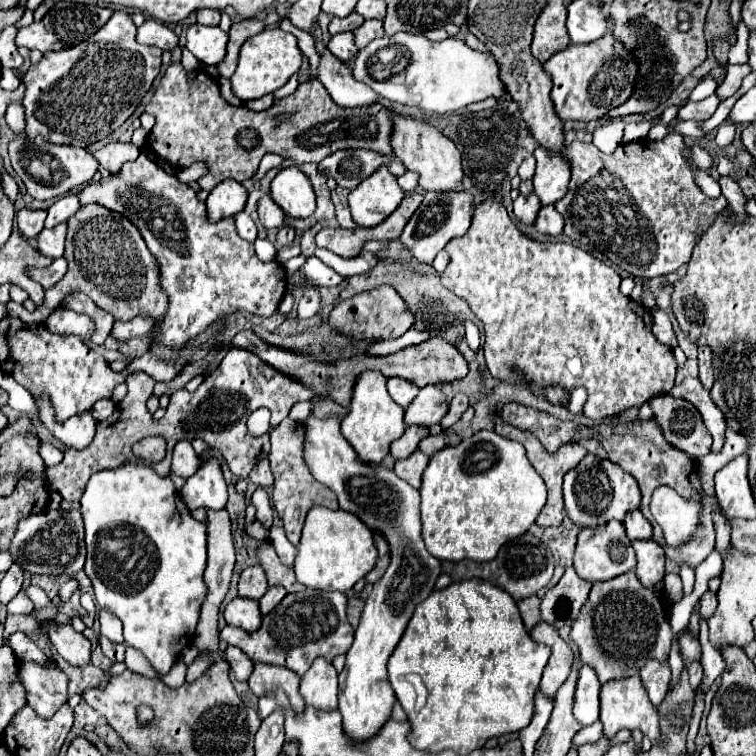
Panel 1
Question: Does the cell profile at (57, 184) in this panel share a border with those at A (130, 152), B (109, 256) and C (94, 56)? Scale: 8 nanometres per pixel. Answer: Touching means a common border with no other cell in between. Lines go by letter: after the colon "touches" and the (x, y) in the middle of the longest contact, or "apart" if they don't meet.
A: touches (95, 159)
B: apart
C: touches (51, 141)

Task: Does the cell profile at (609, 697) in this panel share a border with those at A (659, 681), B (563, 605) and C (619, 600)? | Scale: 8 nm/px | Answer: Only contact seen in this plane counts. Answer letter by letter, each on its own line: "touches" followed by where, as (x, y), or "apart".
A: touches (647, 692)
B: apart
C: touches (619, 678)

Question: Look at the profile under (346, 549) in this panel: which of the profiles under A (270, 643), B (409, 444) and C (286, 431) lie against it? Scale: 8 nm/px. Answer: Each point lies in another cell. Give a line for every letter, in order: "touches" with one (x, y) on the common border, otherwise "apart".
A: touches (327, 591)
B: apart
C: touches (306, 516)

